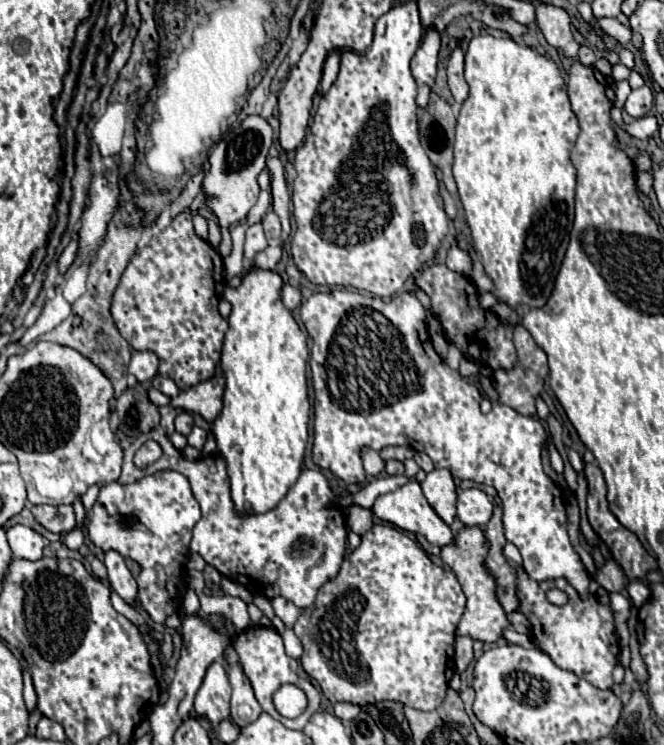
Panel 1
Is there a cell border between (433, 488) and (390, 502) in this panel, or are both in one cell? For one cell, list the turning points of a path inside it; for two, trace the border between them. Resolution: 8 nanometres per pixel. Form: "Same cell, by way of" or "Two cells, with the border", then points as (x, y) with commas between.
Two cells, with the border (420, 484), (429, 505), (450, 526)

